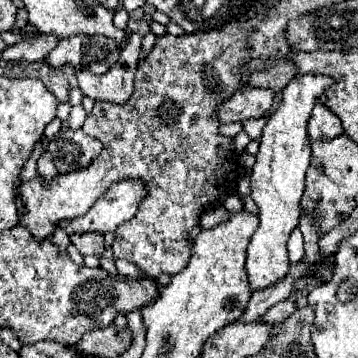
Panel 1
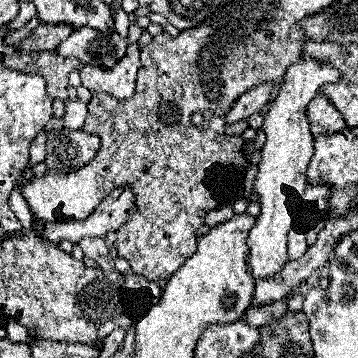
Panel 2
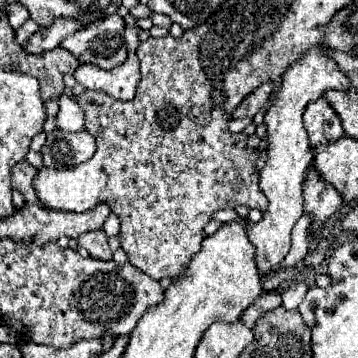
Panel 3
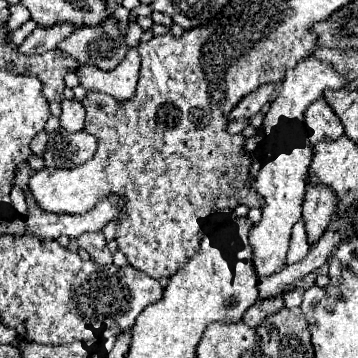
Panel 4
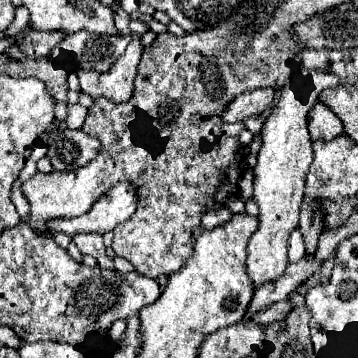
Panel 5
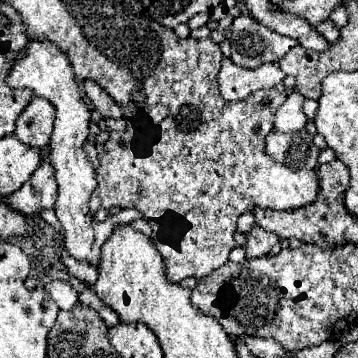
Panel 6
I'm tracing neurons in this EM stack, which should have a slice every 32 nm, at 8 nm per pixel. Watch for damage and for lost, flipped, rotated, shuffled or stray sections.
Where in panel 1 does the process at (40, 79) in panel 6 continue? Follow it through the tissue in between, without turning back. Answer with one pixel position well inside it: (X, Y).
(277, 180)

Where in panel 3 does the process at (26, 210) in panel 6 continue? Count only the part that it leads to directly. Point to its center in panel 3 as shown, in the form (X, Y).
(322, 201)

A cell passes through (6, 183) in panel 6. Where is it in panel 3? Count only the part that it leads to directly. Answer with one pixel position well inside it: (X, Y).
(356, 169)

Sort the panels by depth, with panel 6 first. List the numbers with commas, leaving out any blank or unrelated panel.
6, 3, 4, 2, 5, 1

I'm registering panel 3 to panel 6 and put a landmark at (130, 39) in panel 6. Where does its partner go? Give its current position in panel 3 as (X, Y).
(227, 39)

